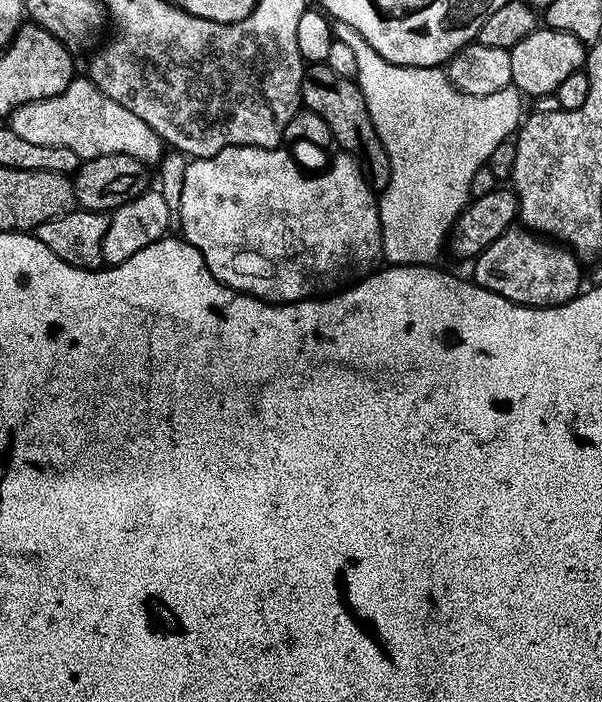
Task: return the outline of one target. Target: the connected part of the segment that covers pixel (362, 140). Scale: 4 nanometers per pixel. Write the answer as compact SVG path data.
M327 63L308 64L304 77L300 80L300 99L307 111L318 114L326 126L330 126L335 147L344 149L345 153L357 154L362 178L372 187L373 192L383 193L390 182L390 158L386 154L386 146L382 146L382 138L374 130L374 122L368 113L366 98L362 98L362 90L355 79L342 77L328 68Z

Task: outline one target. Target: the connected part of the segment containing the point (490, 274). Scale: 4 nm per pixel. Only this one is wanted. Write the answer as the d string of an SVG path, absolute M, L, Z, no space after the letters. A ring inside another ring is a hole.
M523 226L507 228L475 257L471 279L480 288L527 308L557 308L580 295L581 261L567 246L555 243Z

